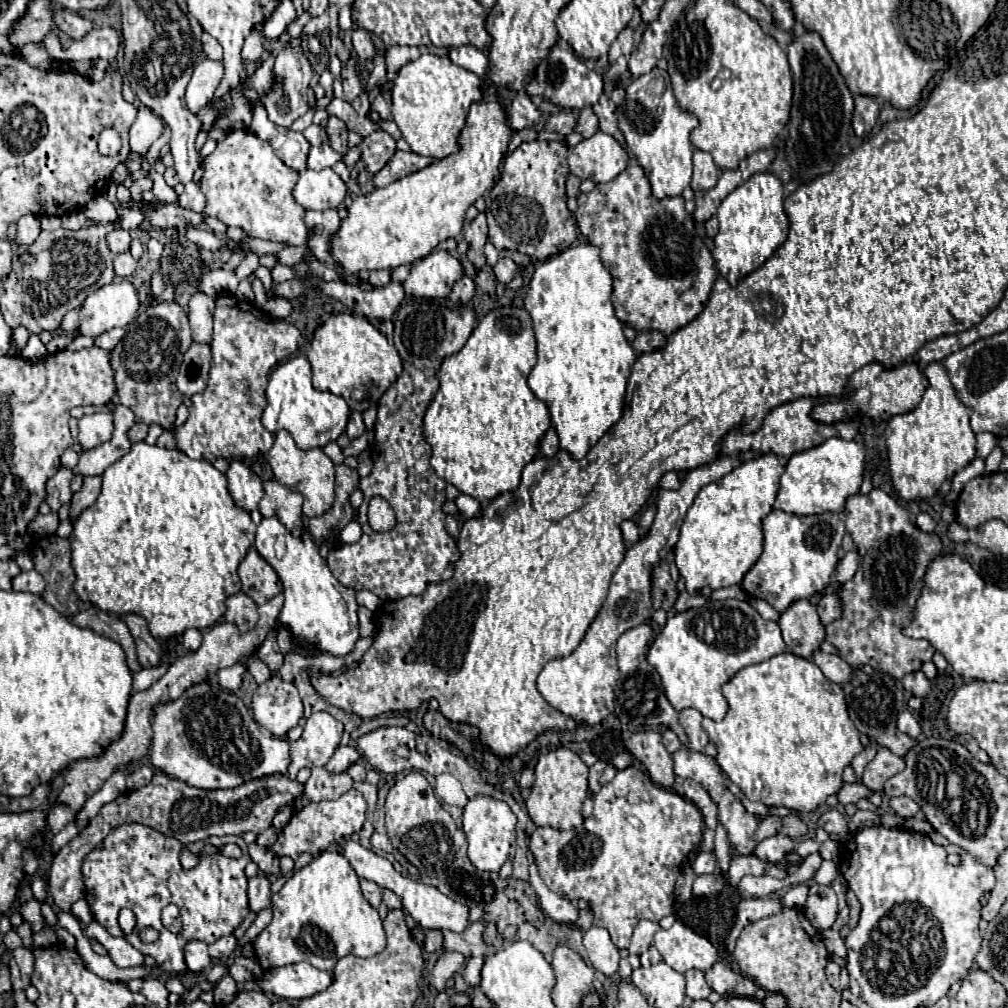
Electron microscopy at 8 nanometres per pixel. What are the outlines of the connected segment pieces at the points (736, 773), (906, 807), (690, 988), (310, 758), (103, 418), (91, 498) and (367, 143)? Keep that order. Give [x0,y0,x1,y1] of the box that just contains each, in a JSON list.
[[703,653,863,811],[889,797,921,817],[685,969,711,1001],[285,711,343,779],[79,413,113,449],[71,477,101,519],[361,131,395,173]]

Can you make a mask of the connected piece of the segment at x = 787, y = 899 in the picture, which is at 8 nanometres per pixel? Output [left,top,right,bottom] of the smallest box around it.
[783,883,809,907]

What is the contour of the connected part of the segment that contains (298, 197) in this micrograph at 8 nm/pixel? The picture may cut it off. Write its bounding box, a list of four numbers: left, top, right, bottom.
[293,169,347,211]

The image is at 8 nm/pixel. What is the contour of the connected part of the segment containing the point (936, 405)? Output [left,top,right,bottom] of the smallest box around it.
[885,361,975,499]

